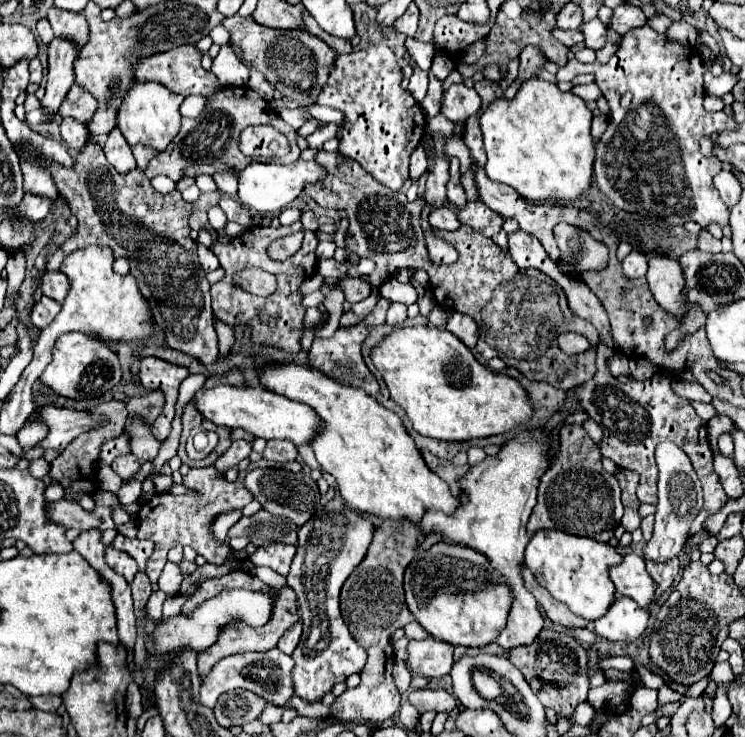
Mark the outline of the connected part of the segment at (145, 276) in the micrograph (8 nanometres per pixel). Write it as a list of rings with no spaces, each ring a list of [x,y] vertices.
[[[99,145],[83,147],[73,169],[49,161],[47,171],[51,171],[59,193],[69,201],[69,207],[77,217],[75,237],[81,236],[69,237],[65,245],[61,245],[61,251],[73,253],[88,245],[98,245],[112,249],[115,259],[129,259],[131,275],[135,275],[143,297],[151,301],[155,323],[163,329],[167,345],[195,355],[203,365],[215,363],[219,349],[213,329],[209,281],[197,261],[197,243],[189,237],[189,217],[195,209],[208,210],[217,205],[219,192],[203,193],[195,203],[183,201],[179,191],[161,195],[151,187],[143,171],[133,169],[129,171],[129,177],[115,171]]]

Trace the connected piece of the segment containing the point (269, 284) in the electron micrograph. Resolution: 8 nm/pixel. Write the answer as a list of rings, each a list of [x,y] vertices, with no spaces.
[[[243,269],[241,273],[235,275],[235,281],[241,285],[241,289],[255,293],[255,295],[271,295],[277,287],[275,275],[263,271],[263,269]]]

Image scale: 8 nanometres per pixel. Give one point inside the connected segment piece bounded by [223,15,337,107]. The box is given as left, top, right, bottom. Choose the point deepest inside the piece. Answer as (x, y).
(299, 63)

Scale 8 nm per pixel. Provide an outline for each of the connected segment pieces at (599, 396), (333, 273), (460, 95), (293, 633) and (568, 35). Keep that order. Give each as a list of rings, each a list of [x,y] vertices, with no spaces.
[[[599,345],[597,353],[597,373],[593,379],[585,381],[583,385],[577,385],[573,391],[579,399],[581,409],[591,415],[593,421],[597,421],[603,429],[603,439],[599,443],[601,453],[609,457],[617,467],[633,469],[641,475],[637,497],[643,503],[657,503],[657,463],[655,463],[655,447],[661,441],[675,441],[687,457],[691,457],[691,463],[703,483],[705,493],[705,505],[699,517],[695,519],[691,527],[691,535],[703,529],[703,523],[707,517],[711,517],[720,510],[729,497],[726,495],[718,475],[713,468],[713,453],[707,437],[707,425],[689,405],[687,399],[675,395],[671,391],[669,377],[661,377],[655,373],[647,381],[631,381],[631,383],[619,383],[605,363],[605,353],[615,353],[609,345]]]
[[[327,259],[327,261],[319,261],[317,273],[321,277],[343,277],[347,273],[349,263],[337,263],[335,259]]]
[[[453,83],[447,91],[447,99],[443,99],[441,113],[455,121],[461,123],[467,117],[475,115],[479,109],[479,95],[475,89],[465,87],[465,83]]]
[[[295,623],[295,625],[291,625],[291,627],[283,633],[283,637],[279,639],[279,645],[277,645],[277,647],[279,647],[283,653],[291,655],[291,653],[295,651],[297,643],[299,643],[299,637],[301,637],[301,623]]]
[[[553,29],[553,37],[555,39],[559,39],[565,47],[573,47],[573,45],[577,45],[577,43],[581,43],[583,41],[583,33],[581,31],[563,31],[563,29]]]

